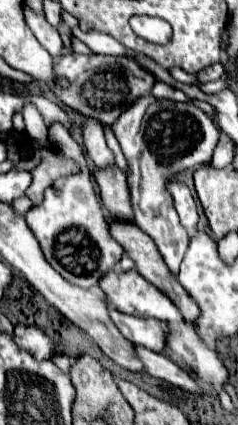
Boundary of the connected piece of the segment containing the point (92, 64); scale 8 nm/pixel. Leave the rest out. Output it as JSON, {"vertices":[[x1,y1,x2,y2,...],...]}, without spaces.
{"vertices":[[64,53,54,63,56,77,68,79,68,87,60,87,58,83,48,83,50,91,66,103,70,109,98,119,102,125,112,125,136,97,152,91,154,77,144,71,134,59,130,57,108,57,108,55,78,55,78,53]]}

